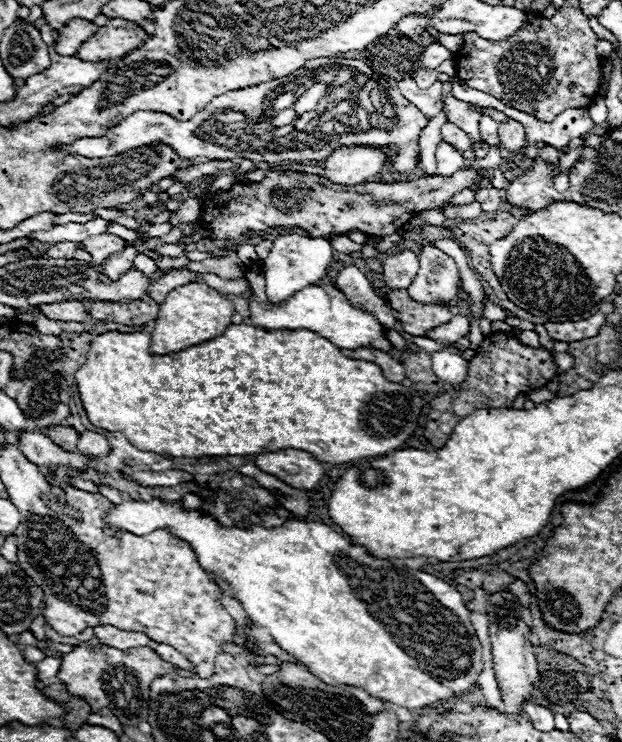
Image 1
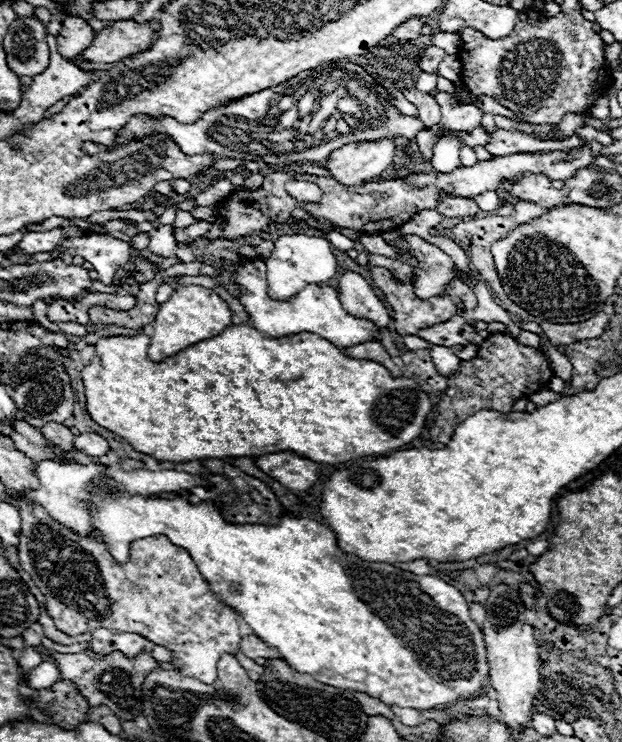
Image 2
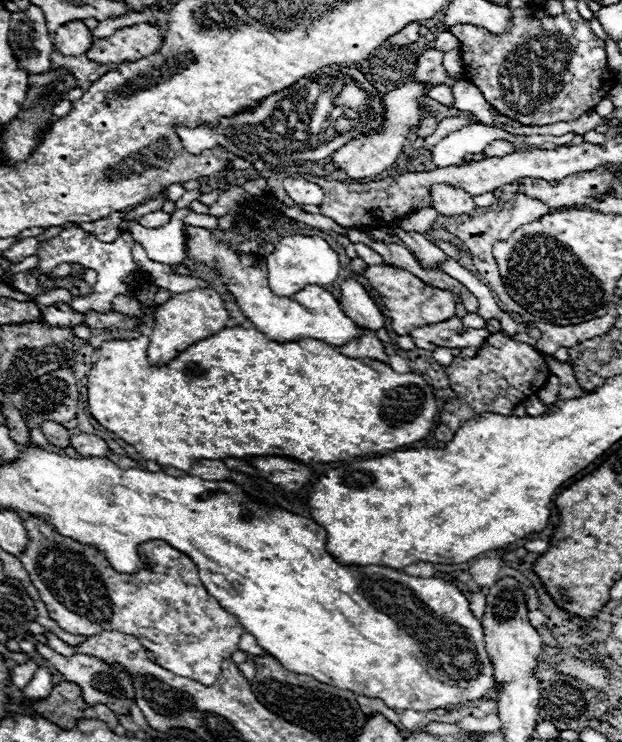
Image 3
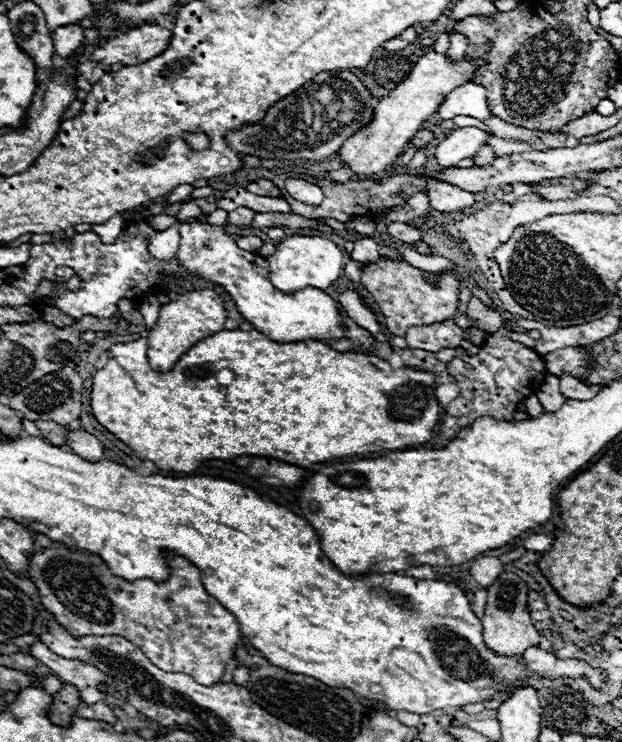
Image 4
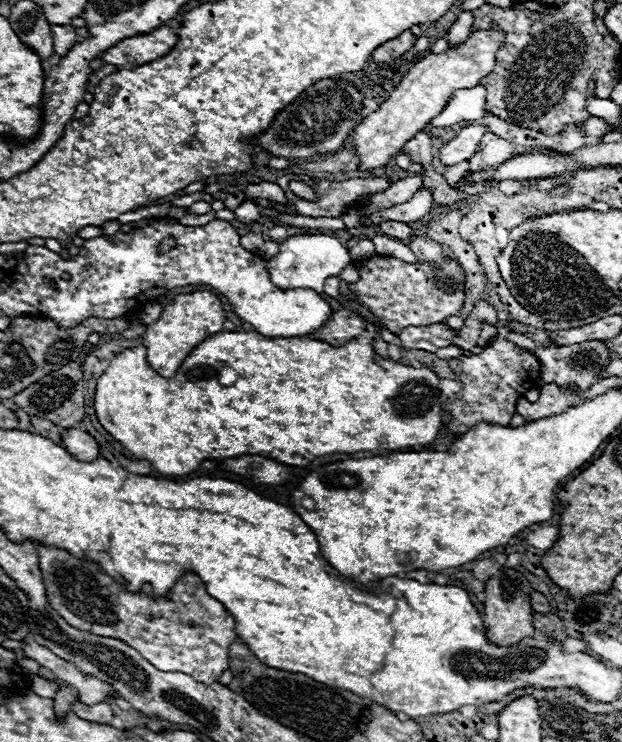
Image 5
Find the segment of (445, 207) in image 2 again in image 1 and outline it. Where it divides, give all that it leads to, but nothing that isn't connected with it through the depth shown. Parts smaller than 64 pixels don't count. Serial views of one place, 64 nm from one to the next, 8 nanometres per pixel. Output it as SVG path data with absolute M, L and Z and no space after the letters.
M478 202L466 204L466 206L452 206L452 208L444 208L442 214L446 218L462 218L462 220L468 220L468 218L478 218L482 214L482 206Z

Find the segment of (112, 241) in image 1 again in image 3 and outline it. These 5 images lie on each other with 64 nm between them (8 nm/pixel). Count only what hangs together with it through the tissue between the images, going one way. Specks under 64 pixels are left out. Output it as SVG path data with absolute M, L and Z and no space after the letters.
M66 228L62 230L56 238L52 238L50 242L46 242L40 250L40 264L36 268L48 272L52 268L56 268L62 262L78 262L84 268L92 268L98 272L98 282L92 286L94 292L90 296L76 296L72 298L70 306L76 312L88 312L88 310L96 310L96 312L108 312L112 310L110 302L116 294L124 294L124 292L132 292L138 288L138 280L142 276L142 268L132 260L130 250L132 250L134 238L128 234L120 234L114 242L100 242L94 234L84 232L82 228Z

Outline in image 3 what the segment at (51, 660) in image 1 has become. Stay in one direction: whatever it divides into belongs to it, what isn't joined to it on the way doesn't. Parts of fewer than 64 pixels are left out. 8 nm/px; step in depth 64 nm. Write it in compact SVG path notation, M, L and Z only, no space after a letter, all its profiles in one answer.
M40 666L34 672L30 684L24 688L24 694L32 696L32 698L40 698L40 696L48 694L50 688L52 688L52 670L46 668L46 666Z

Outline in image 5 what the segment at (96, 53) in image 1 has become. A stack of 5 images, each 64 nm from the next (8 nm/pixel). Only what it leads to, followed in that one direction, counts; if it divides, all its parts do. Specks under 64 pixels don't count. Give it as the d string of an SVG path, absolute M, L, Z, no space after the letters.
M160 26L148 34L130 36L120 42L116 42L112 48L100 56L104 64L114 66L142 66L144 62L152 62L166 52L170 52L176 44L176 32L174 28Z

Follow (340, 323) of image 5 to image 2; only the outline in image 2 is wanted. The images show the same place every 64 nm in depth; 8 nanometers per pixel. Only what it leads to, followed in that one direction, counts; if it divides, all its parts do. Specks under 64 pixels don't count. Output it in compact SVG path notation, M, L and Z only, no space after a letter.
M366 342L366 344L360 344L360 346L352 346L352 348L346 348L346 354L352 356L352 358L368 358L368 360L376 360L380 362L384 368L388 368L388 372L392 376L402 376L402 370L392 362L390 354L384 350L384 346L380 342Z

